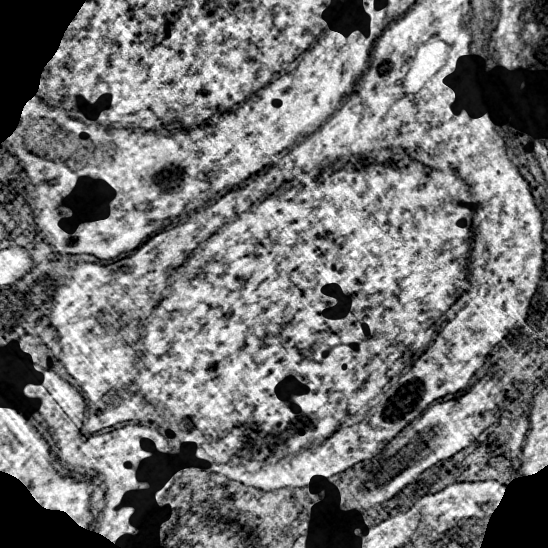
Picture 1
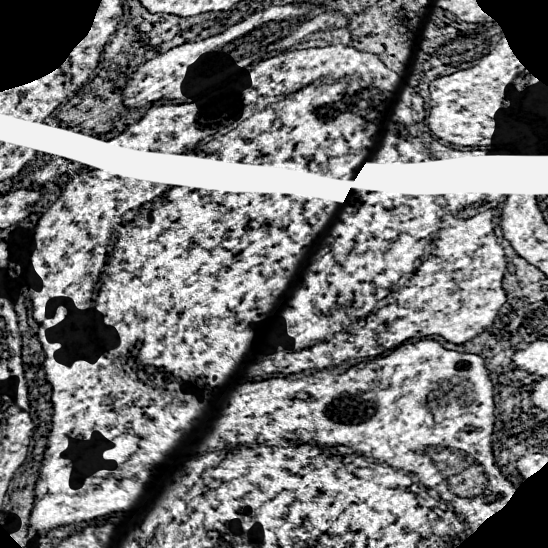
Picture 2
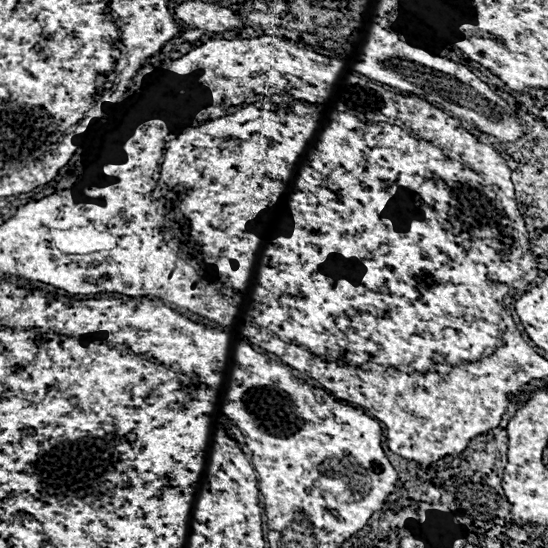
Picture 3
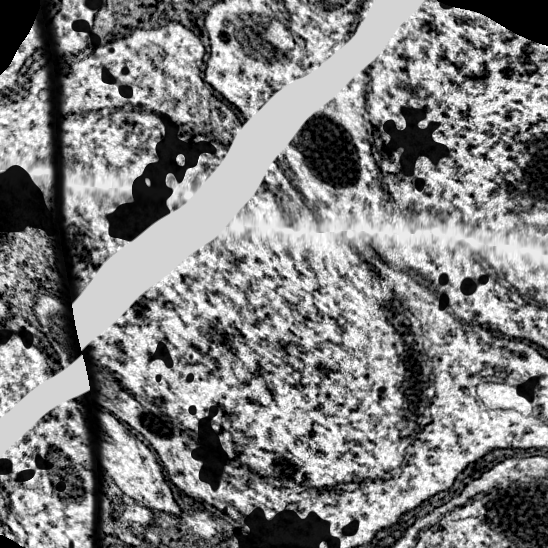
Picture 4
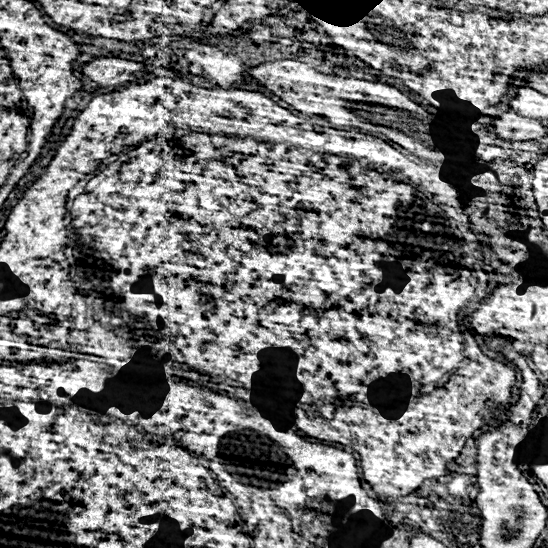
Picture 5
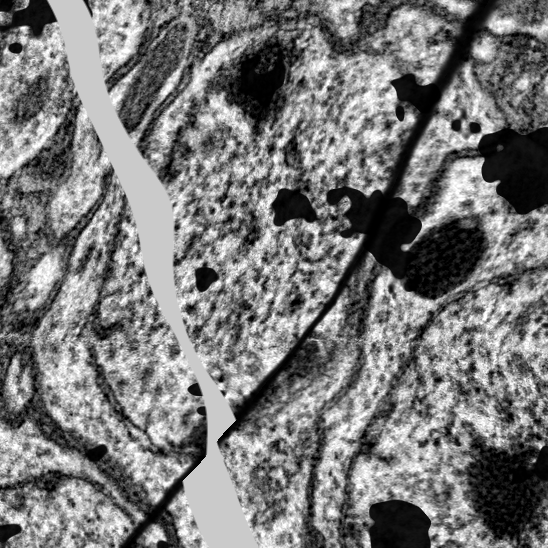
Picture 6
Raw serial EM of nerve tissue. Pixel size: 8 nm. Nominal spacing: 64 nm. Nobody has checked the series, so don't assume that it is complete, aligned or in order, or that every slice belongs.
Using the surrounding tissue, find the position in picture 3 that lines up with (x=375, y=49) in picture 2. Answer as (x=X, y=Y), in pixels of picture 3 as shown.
(x=514, y=172)

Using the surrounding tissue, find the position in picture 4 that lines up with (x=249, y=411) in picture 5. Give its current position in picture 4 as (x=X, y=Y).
(x=312, y=197)

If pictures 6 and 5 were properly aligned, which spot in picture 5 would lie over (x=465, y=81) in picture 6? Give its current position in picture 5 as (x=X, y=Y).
(x=429, y=471)

